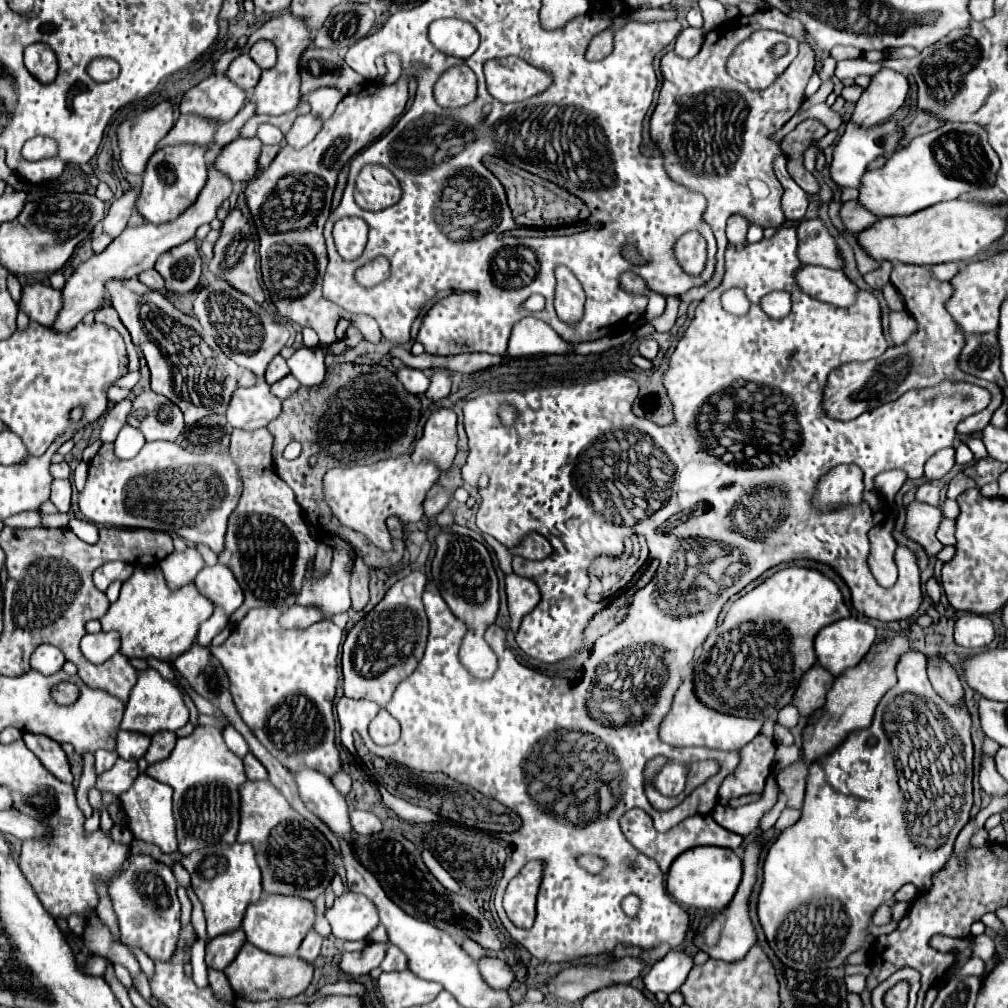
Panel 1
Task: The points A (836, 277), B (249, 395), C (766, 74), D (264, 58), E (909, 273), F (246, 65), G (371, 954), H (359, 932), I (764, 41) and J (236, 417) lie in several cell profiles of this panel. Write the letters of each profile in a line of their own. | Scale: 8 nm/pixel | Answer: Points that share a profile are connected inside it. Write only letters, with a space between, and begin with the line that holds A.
A
B J
C I
D
E
F
G
H

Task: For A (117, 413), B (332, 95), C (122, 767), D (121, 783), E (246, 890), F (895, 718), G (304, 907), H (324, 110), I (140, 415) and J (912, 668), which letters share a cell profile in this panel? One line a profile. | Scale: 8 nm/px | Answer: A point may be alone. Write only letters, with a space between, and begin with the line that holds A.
A
B H
C D
E
F J
G
I

